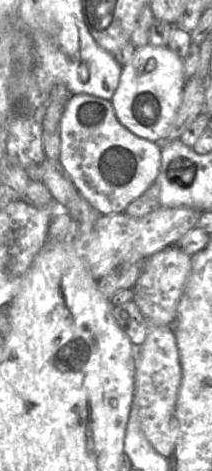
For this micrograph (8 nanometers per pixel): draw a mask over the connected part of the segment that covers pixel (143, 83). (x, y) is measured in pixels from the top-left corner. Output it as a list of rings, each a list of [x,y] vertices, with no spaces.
[[[135,47],[132,58],[122,67],[118,87],[110,100],[117,119],[134,135],[162,142],[175,121],[186,80],[183,59],[168,47]]]

